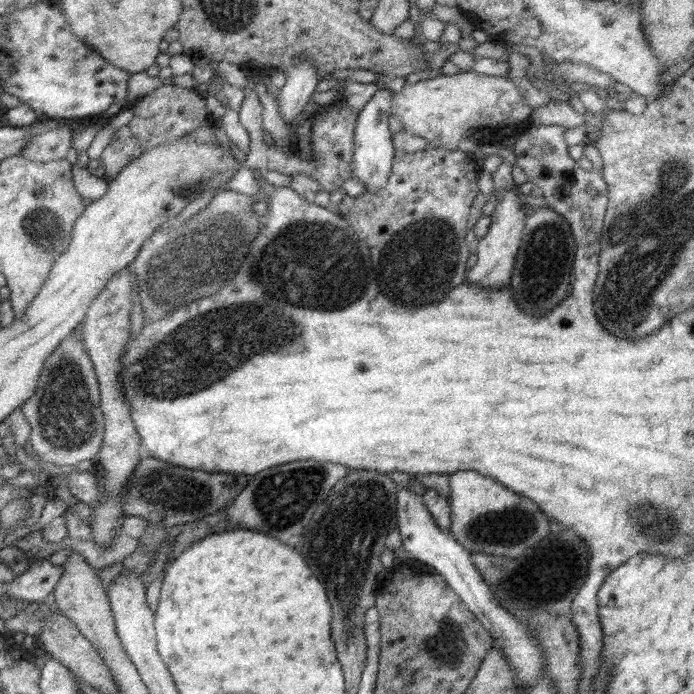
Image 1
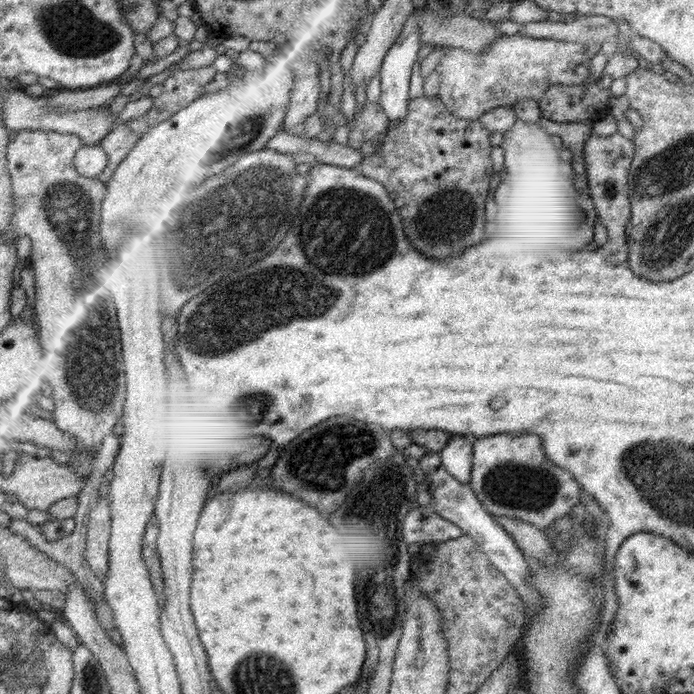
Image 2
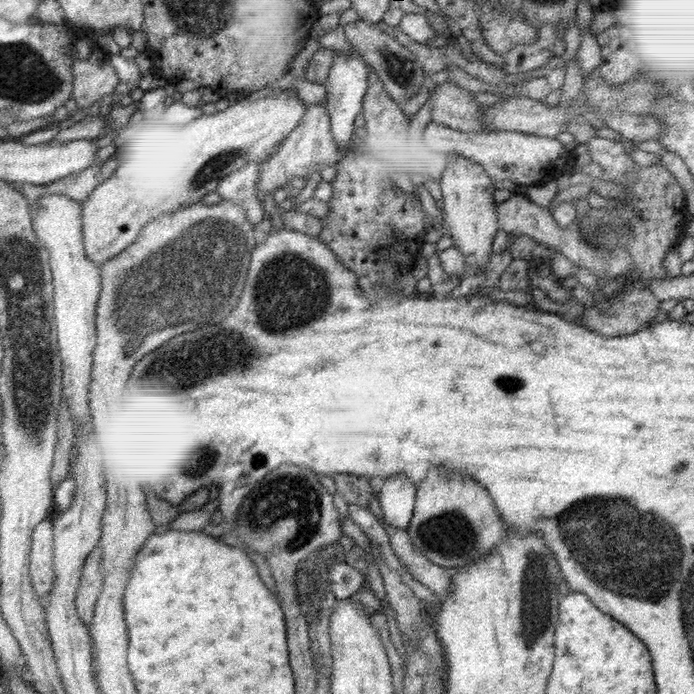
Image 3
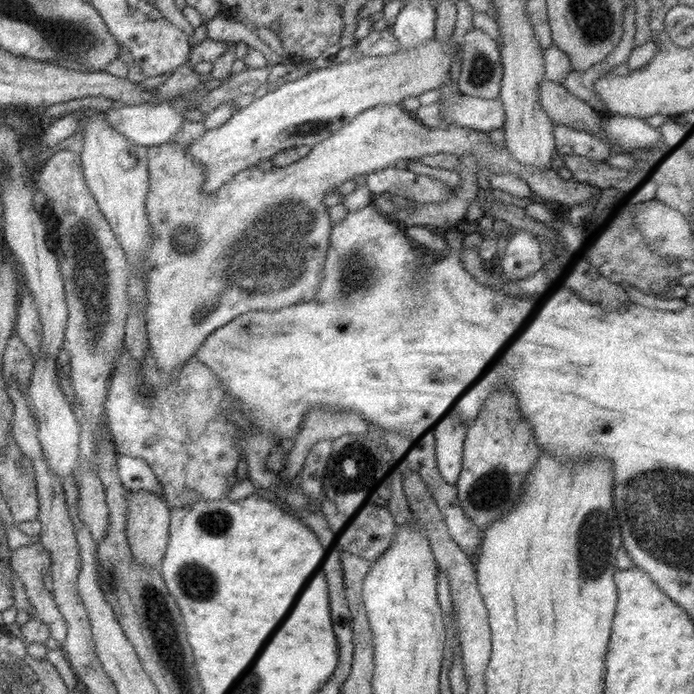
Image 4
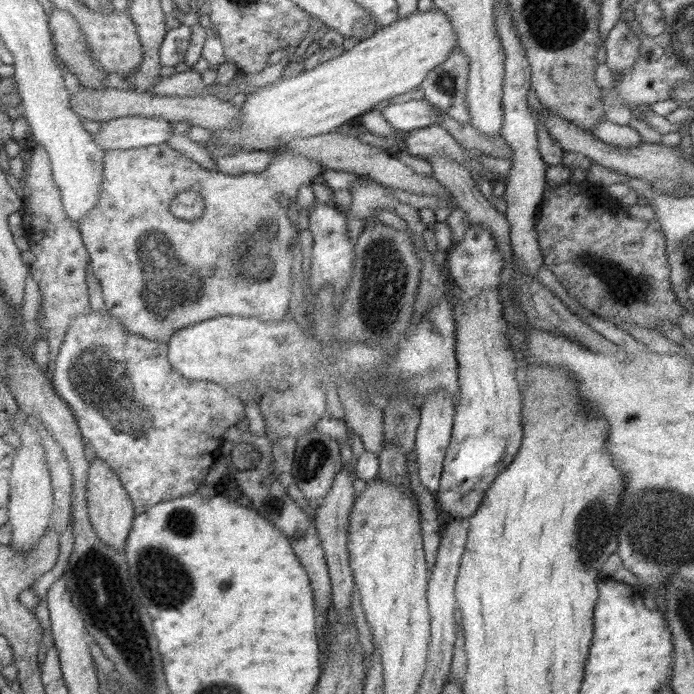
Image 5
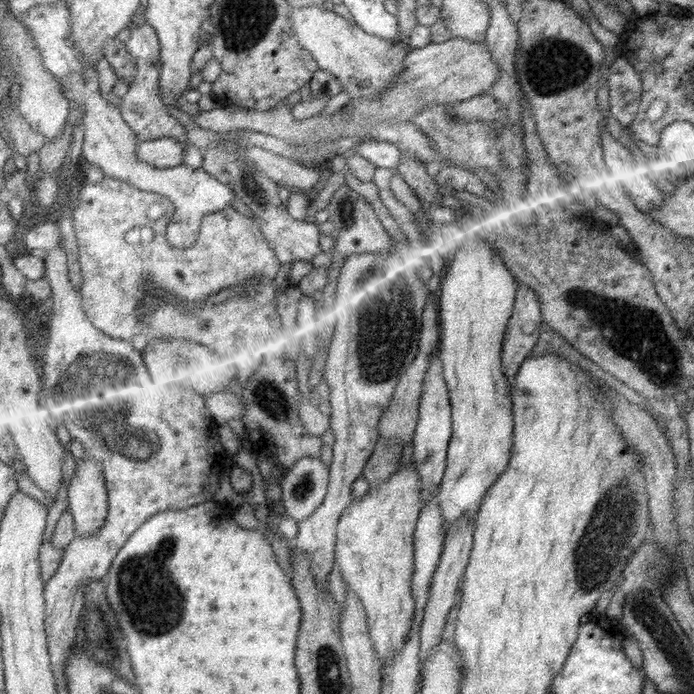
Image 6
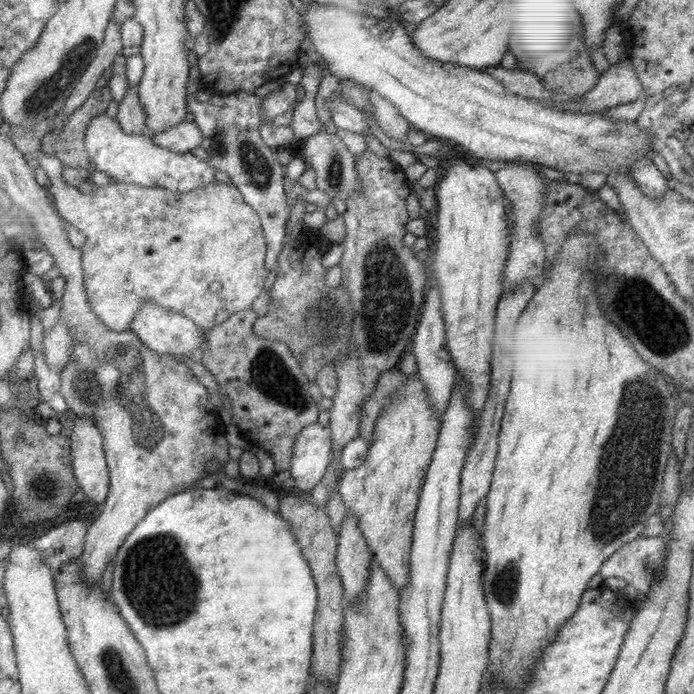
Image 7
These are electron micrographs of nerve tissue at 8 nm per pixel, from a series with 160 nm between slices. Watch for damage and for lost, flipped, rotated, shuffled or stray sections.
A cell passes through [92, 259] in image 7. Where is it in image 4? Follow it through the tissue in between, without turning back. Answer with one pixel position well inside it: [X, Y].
[259, 243]

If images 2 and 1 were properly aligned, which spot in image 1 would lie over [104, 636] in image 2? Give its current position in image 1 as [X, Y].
[74, 669]

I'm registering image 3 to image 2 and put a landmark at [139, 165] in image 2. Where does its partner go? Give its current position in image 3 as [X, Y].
[87, 214]

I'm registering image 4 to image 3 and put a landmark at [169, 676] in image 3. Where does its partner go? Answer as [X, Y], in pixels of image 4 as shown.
[234, 653]

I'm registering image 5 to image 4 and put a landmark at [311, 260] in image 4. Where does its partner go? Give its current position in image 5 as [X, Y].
[277, 264]

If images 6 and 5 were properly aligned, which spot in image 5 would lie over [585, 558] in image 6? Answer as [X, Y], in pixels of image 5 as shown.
[595, 517]

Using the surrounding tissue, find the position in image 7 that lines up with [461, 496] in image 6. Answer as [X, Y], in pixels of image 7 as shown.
[466, 468]

